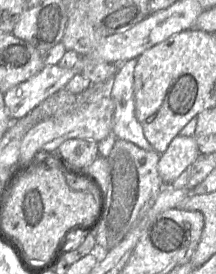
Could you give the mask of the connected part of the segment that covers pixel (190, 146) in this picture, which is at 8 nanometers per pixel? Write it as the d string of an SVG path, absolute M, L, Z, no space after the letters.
M177 135L160 155L158 173L164 185L171 184L200 154L193 136Z

